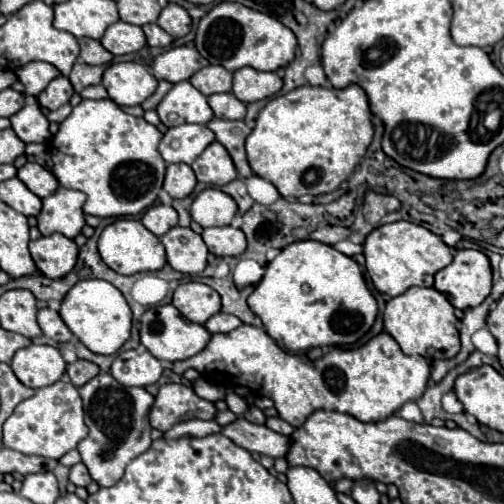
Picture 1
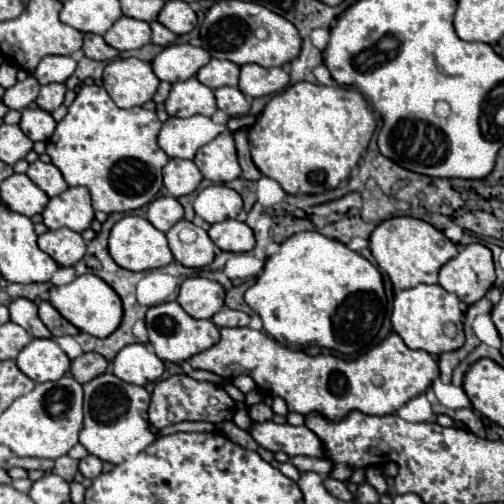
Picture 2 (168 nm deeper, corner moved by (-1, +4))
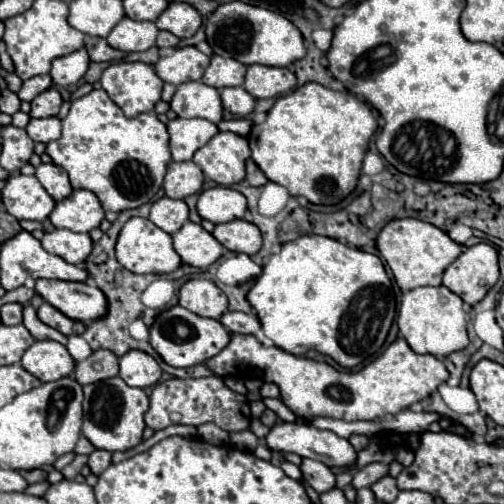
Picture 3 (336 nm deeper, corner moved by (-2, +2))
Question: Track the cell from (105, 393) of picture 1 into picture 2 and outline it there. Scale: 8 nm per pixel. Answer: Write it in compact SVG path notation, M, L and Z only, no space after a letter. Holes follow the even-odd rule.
M113 373L99 375L83 385L85 389L85 419L79 433L79 443L101 461L113 465L127 461L141 453L147 445L155 441L155 435L149 431L149 393L139 387L121 381Z

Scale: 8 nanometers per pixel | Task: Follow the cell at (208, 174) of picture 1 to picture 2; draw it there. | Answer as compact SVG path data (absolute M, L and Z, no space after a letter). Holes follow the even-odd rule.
M229 131L217 135L211 143L203 145L193 161L203 177L215 183L229 183L241 175L235 141Z

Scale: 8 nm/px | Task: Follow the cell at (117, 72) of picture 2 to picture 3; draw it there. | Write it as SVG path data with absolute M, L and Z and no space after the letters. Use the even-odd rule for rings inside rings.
M114 63L100 79L102 89L124 111L126 117L152 111L160 101L164 81L146 63Z

